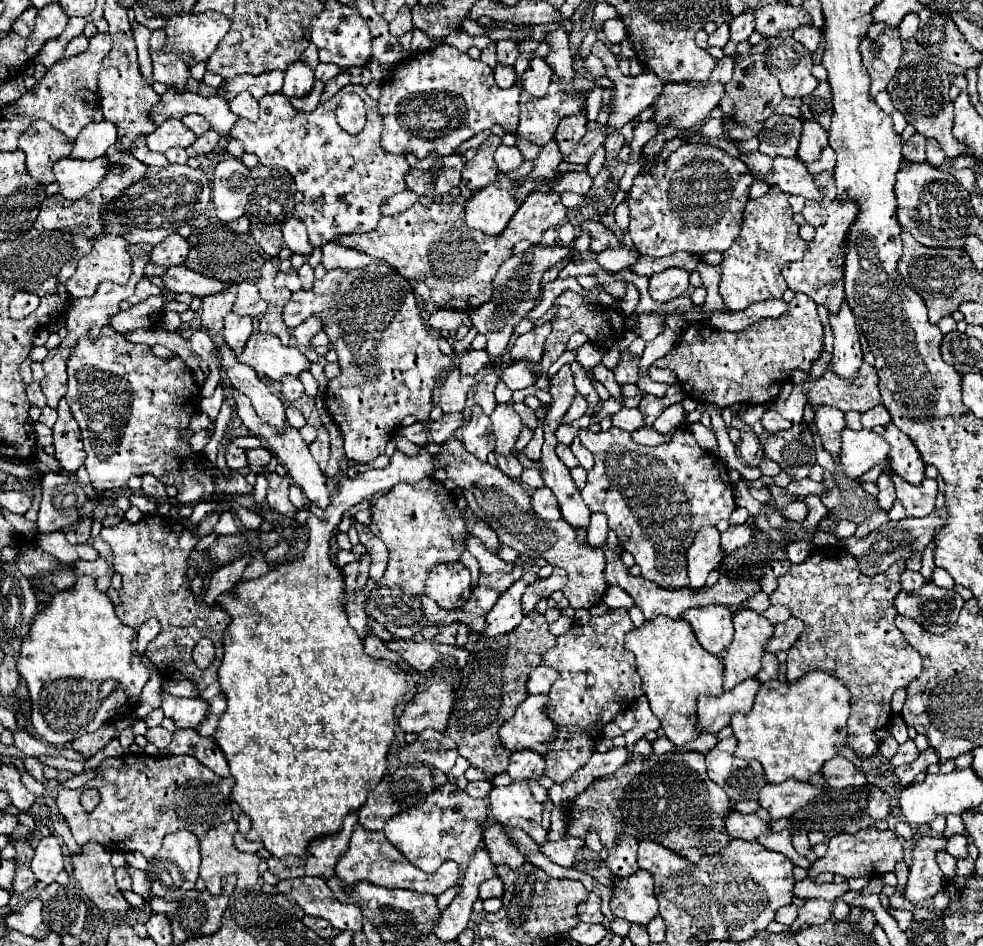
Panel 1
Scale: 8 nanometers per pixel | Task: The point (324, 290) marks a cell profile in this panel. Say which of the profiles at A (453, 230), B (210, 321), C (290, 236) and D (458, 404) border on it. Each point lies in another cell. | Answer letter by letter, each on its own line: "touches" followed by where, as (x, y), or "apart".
A: touches (395, 270)
B: apart
C: apart
D: touches (445, 373)

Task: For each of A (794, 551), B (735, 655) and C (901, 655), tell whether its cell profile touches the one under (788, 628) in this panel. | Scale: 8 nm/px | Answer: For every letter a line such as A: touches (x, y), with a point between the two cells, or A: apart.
A: apart
B: touches (768, 639)
C: touches (800, 633)

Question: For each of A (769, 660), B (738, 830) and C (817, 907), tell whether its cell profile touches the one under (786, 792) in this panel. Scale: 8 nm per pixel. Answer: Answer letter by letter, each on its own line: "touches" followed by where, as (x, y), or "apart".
A: apart
B: touches (767, 812)
C: apart

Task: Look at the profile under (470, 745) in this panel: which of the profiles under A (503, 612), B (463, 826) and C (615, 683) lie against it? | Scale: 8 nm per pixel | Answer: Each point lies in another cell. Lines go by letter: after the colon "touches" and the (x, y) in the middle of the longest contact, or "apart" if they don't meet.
A: touches (504, 633)
B: apart
C: touches (548, 650)

